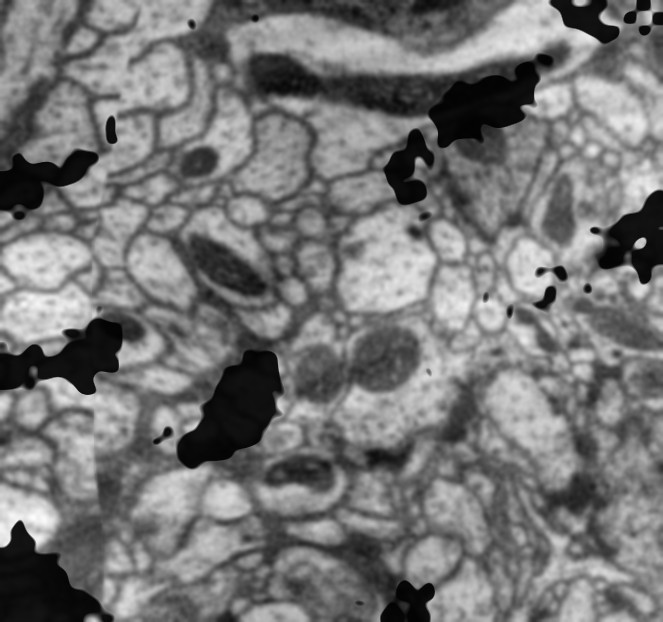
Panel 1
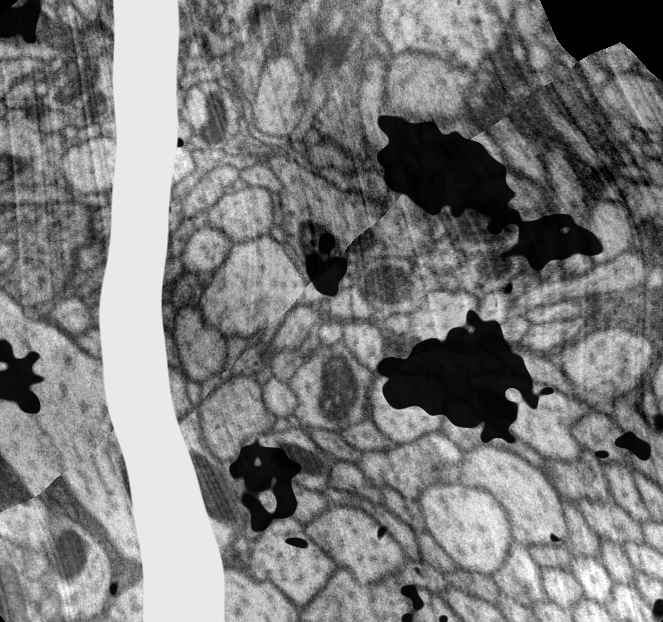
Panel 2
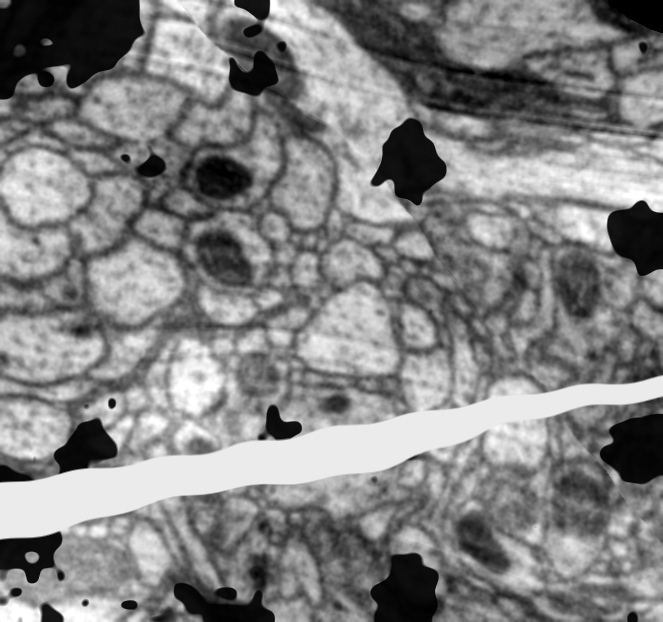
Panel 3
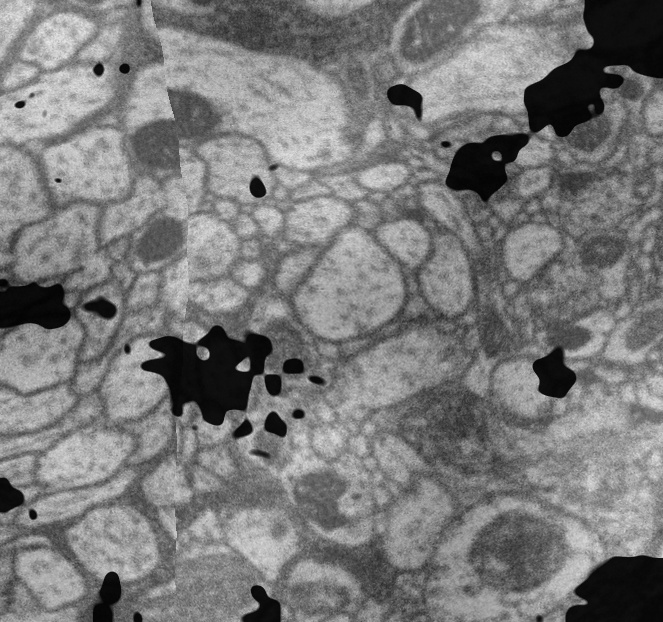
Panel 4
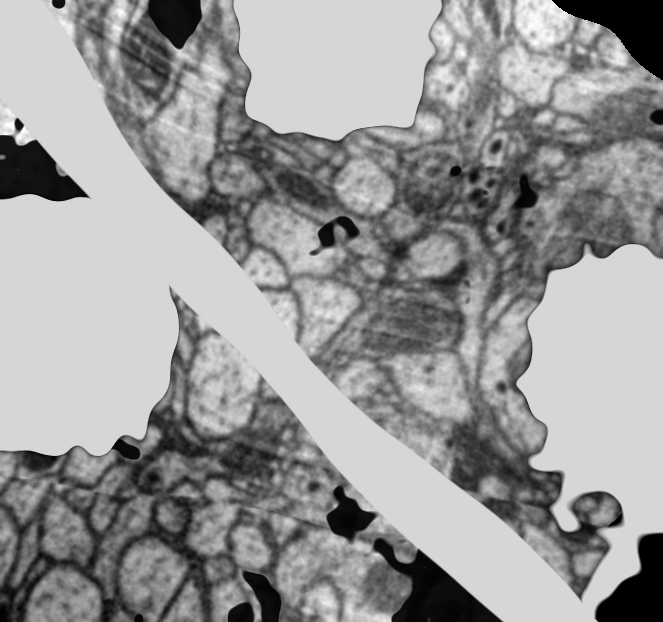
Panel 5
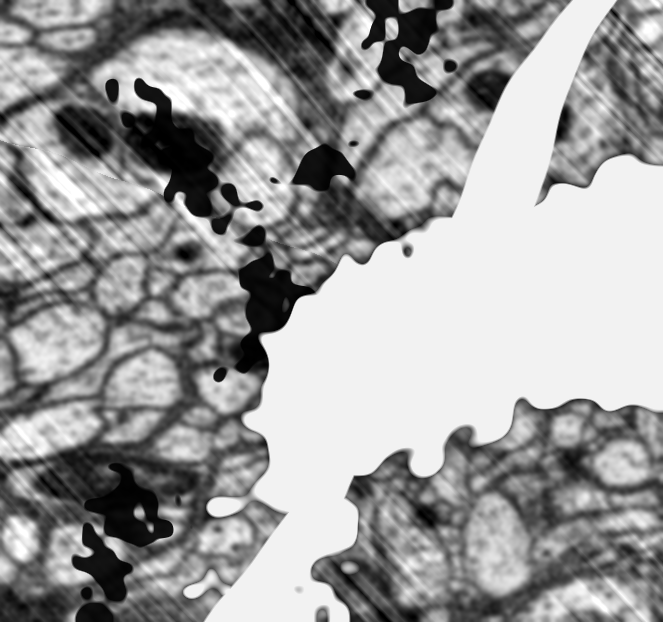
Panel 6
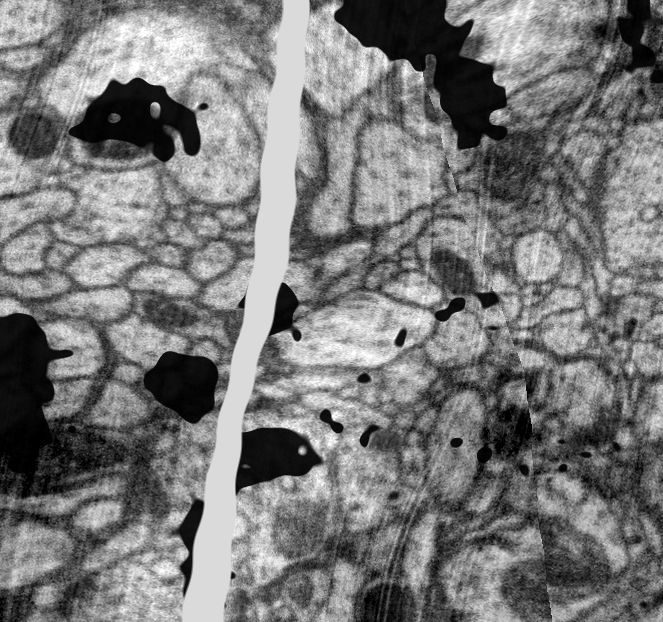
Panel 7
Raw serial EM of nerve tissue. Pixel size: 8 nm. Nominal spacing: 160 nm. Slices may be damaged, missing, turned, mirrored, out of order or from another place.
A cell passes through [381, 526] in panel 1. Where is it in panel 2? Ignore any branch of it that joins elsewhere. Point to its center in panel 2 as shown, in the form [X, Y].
[523, 152]

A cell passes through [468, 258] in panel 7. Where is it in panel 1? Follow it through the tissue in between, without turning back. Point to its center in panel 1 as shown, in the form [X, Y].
[453, 293]

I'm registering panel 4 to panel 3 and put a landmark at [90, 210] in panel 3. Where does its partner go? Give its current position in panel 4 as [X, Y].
[100, 342]

